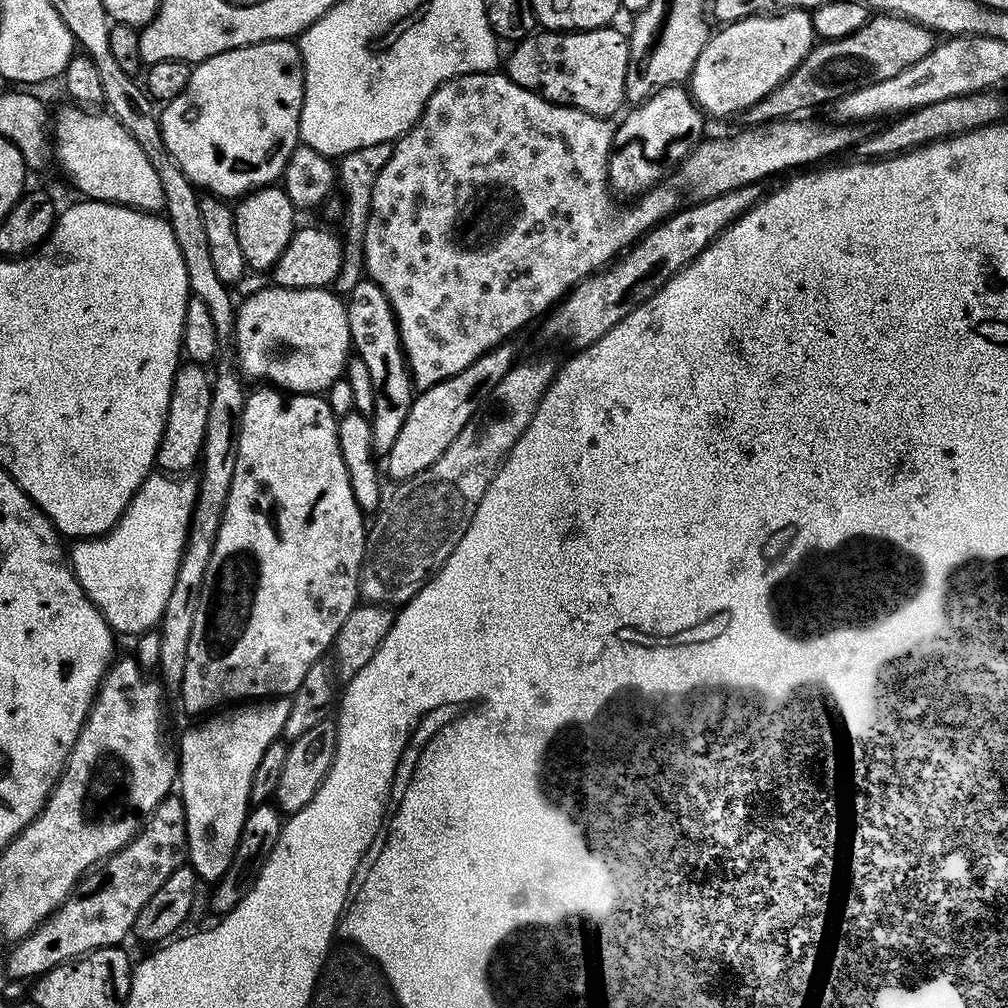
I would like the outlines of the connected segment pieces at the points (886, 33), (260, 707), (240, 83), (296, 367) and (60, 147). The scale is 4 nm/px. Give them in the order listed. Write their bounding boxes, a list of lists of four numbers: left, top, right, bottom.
[[742,14,938,126],[178,698,292,881],[159,40,304,198],[234,287,354,394],[50,107,164,213]]

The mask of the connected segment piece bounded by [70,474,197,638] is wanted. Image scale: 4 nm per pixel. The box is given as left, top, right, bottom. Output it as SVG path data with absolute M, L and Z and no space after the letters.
M150 474L142 482L142 486L134 494L134 498L130 498L130 502L126 506L126 510L122 514L122 518L118 518L118 522L112 528L111 532L106 532L102 536L93 536L91 538L80 538L75 541L76 544L70 548L70 563L72 573L78 578L78 582L82 586L82 590L90 598L90 602L94 602L94 606L106 618L106 622L112 627L113 633L120 634L125 632L129 638L135 638L141 632L151 632L159 625L162 618L162 610L166 610L166 602L170 599L170 592L174 590L174 580L178 578L178 566L182 562L182 554L184 553L184 543L188 537L188 525L192 523L192 508L196 505L196 486L197 481L192 478L177 478L172 474Z

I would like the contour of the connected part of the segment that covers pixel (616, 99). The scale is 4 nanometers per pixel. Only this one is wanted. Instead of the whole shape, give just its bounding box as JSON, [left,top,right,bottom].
[506,26,629,118]

